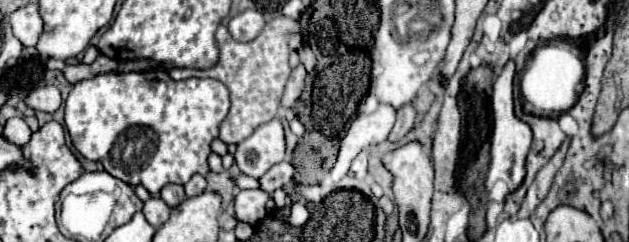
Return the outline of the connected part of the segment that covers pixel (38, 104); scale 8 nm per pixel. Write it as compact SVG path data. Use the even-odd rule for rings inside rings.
M48 85L48 87L38 87L34 89L28 97L26 97L26 103L32 107L32 109L40 109L40 111L46 111L46 113L54 113L62 99L60 99L60 91L58 87L54 85Z

